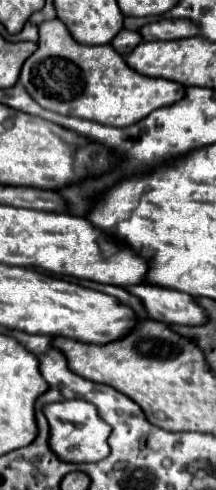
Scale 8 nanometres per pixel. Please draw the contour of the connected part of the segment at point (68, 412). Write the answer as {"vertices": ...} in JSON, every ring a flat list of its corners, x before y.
{"vertices":[[62,400,56,404,48,404,44,414,50,422,50,448,64,462,96,462,110,454,108,436,110,426,98,416,94,404,86,400]]}

